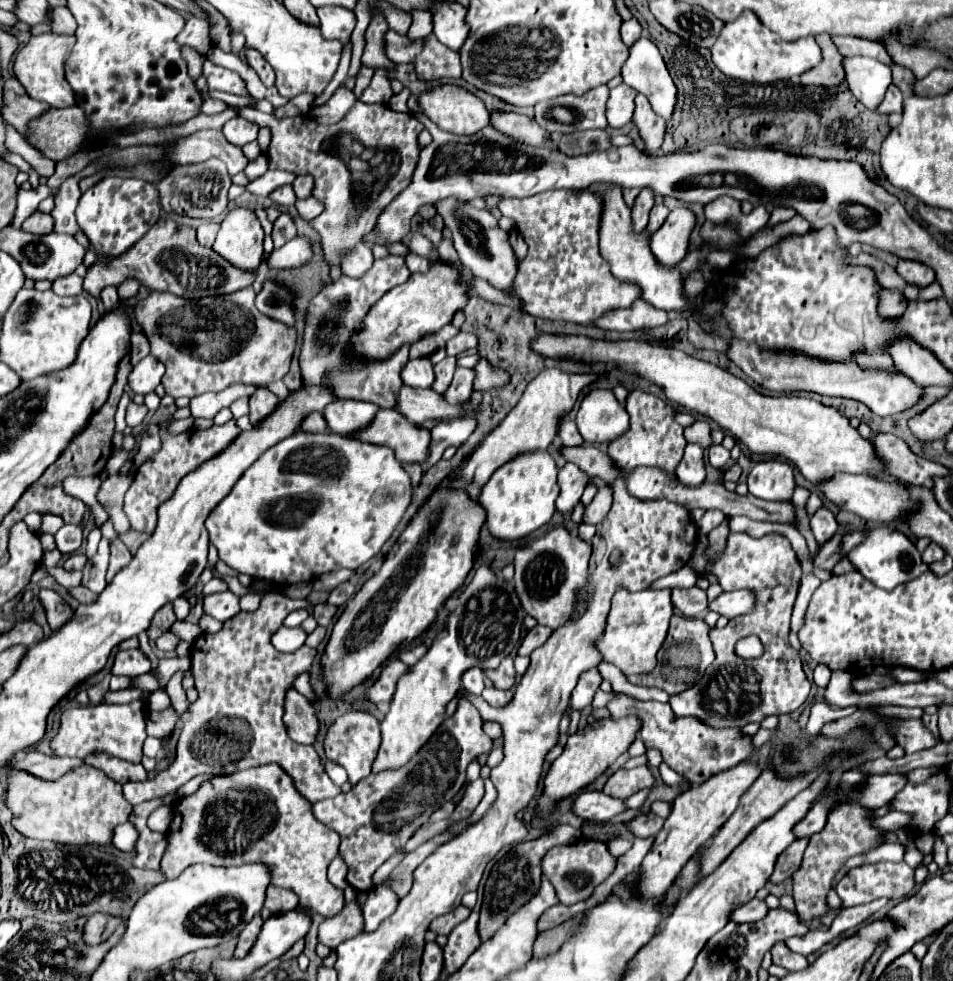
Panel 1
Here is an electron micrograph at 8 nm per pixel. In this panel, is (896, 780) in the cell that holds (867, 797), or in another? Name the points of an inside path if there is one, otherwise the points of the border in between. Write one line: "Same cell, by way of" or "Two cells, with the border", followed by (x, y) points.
Same cell, by way of (876, 788)

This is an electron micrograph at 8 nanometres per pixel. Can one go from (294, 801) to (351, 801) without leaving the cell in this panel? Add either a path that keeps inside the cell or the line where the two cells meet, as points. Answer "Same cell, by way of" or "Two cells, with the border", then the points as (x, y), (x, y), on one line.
Two cells, with the border (313, 803), (314, 816), (322, 824), (335, 830), (340, 835), (339, 854)

